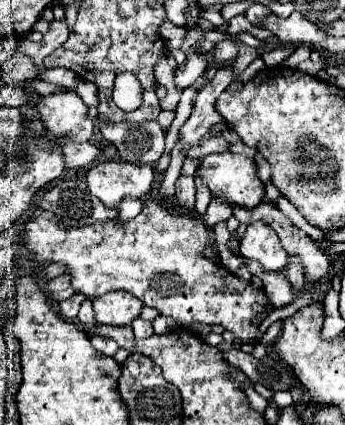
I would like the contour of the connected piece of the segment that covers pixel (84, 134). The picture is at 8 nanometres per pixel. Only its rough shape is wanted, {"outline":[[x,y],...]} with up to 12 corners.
{"outline":[[71,90],[41,96],[37,112],[55,136],[87,142],[93,120]]}

